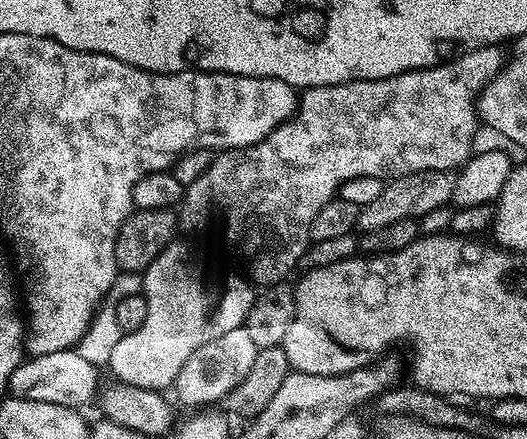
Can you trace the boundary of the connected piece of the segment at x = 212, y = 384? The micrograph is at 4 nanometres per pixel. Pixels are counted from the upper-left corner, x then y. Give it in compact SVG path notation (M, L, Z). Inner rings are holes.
M245 327L230 330L223 334L223 338L215 338L215 342L207 342L207 346L199 346L187 362L183 362L183 370L175 378L172 391L185 404L205 404L201 406L213 406L216 402L224 401L229 391L235 390L243 378L247 377L259 349L251 338L251 334Z

